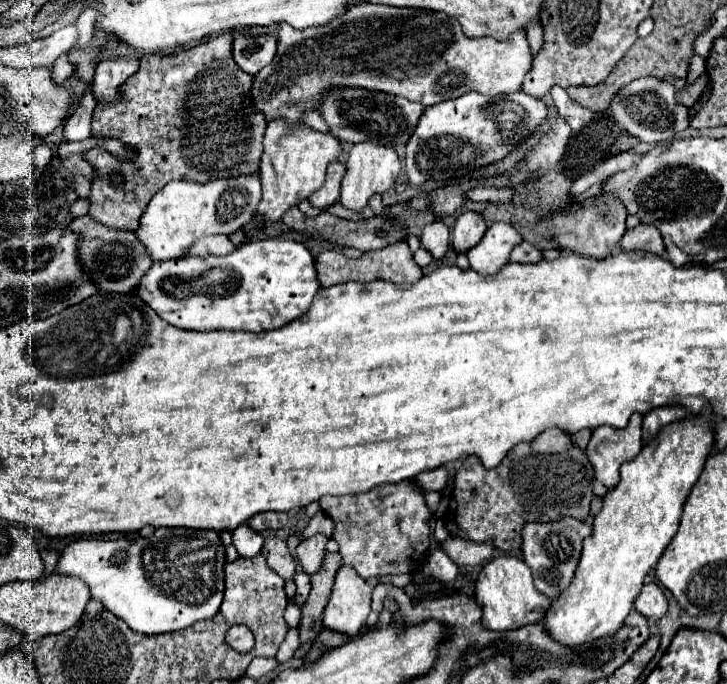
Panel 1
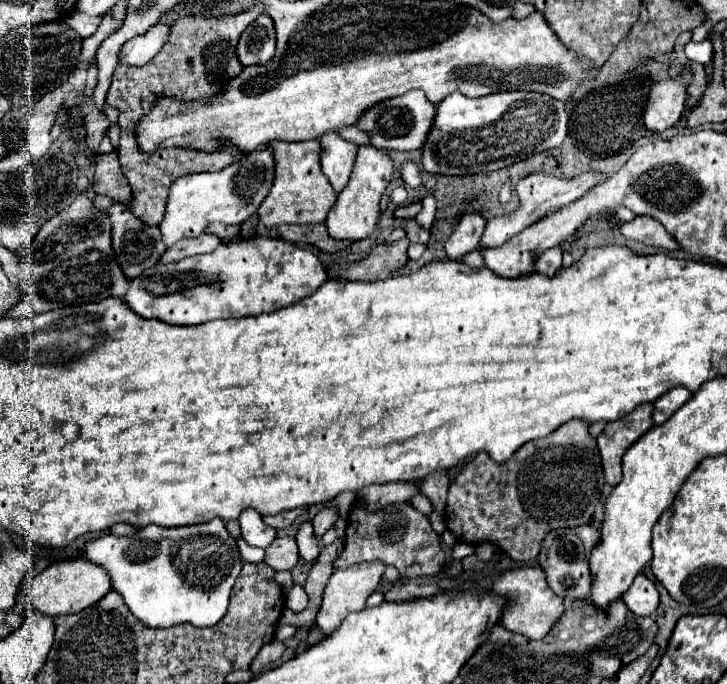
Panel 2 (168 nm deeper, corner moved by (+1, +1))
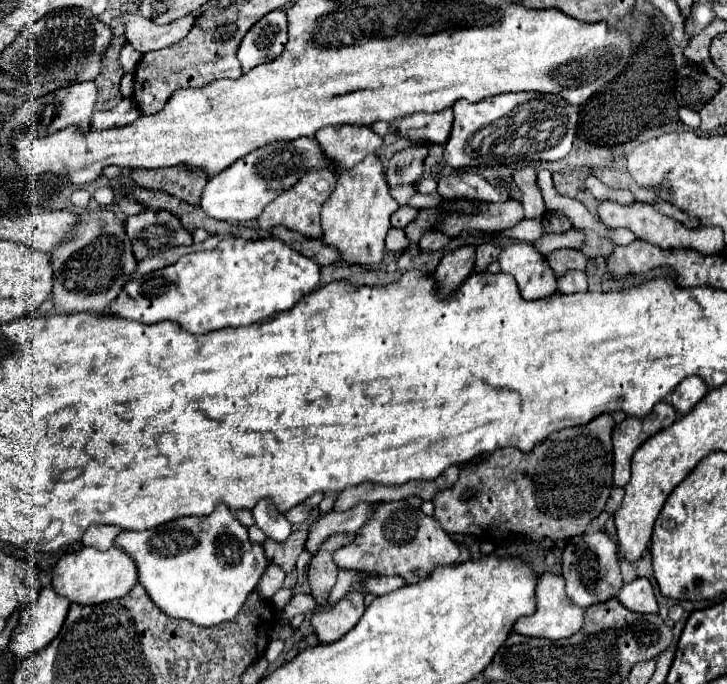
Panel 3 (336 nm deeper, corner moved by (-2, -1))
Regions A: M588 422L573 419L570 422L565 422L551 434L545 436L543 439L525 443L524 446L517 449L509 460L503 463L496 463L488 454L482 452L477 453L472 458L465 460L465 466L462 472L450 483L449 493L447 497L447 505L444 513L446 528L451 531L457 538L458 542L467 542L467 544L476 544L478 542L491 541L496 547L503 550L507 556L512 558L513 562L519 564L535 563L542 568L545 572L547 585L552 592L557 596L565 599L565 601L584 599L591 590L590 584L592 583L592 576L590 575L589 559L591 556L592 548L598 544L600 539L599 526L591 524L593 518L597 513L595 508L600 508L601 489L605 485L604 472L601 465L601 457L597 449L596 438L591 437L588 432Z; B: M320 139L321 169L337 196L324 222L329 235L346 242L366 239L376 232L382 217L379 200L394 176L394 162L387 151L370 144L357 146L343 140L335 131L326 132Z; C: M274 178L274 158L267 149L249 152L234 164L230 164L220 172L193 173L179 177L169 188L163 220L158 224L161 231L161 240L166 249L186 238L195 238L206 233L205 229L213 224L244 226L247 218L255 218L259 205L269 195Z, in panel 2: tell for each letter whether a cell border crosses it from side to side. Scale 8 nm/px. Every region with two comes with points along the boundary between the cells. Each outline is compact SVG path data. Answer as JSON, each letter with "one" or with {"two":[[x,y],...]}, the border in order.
{"A":{"two":[[590,524],[557,527],[550,530],[540,541],[536,562]]},"B":{"two":[[358,146],[349,177],[341,191],[336,195]]},"C":"one"}

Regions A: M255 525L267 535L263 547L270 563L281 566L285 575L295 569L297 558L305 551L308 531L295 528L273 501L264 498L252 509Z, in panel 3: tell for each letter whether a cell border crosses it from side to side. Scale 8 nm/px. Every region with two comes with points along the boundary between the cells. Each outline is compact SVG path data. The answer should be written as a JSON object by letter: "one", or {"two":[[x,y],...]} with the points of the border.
{"A":{"two":[[294,527],[287,537],[281,541],[267,538]]}}

